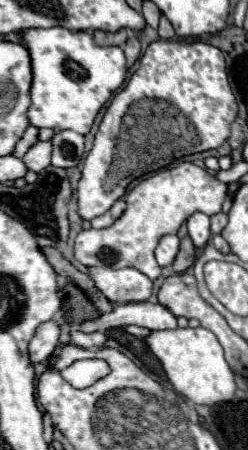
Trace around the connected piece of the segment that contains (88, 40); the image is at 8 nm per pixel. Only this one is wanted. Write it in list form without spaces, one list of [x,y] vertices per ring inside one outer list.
[[[60,26],[20,30],[20,40],[30,54],[32,66],[30,124],[36,128],[88,134],[100,108],[126,80],[124,52],[118,46],[104,48],[94,44],[90,32],[72,32]]]

